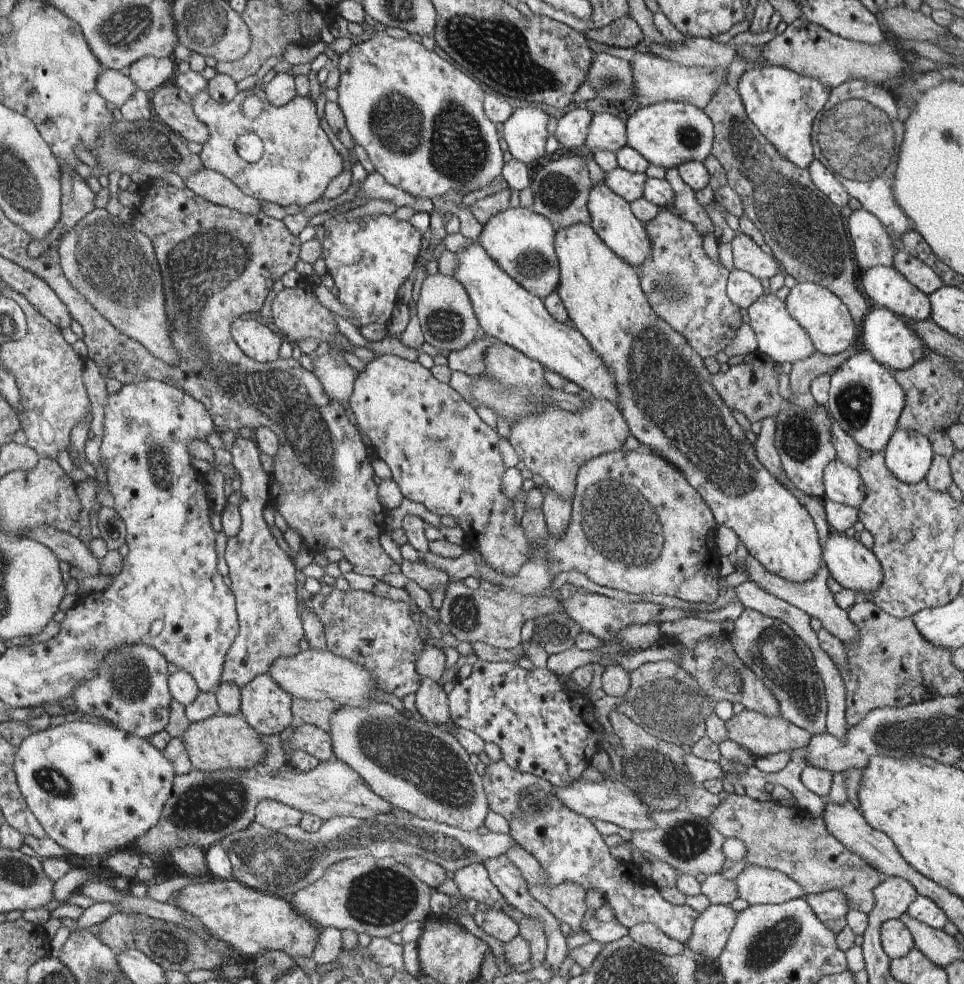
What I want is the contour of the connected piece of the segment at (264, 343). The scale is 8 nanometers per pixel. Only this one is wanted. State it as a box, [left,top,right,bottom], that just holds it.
[232,318,280,363]

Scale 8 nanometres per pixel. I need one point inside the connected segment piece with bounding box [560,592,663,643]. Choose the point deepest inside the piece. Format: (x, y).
(604, 617)

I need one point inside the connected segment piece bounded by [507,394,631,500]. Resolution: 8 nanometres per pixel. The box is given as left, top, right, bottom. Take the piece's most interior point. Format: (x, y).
(555, 443)

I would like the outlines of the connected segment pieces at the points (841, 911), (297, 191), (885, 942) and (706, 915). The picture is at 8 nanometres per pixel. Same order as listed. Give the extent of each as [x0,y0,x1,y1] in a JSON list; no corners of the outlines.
[[806,889,850,935],[191,89,342,207],[879,919,915,959],[686,905,739,963]]

